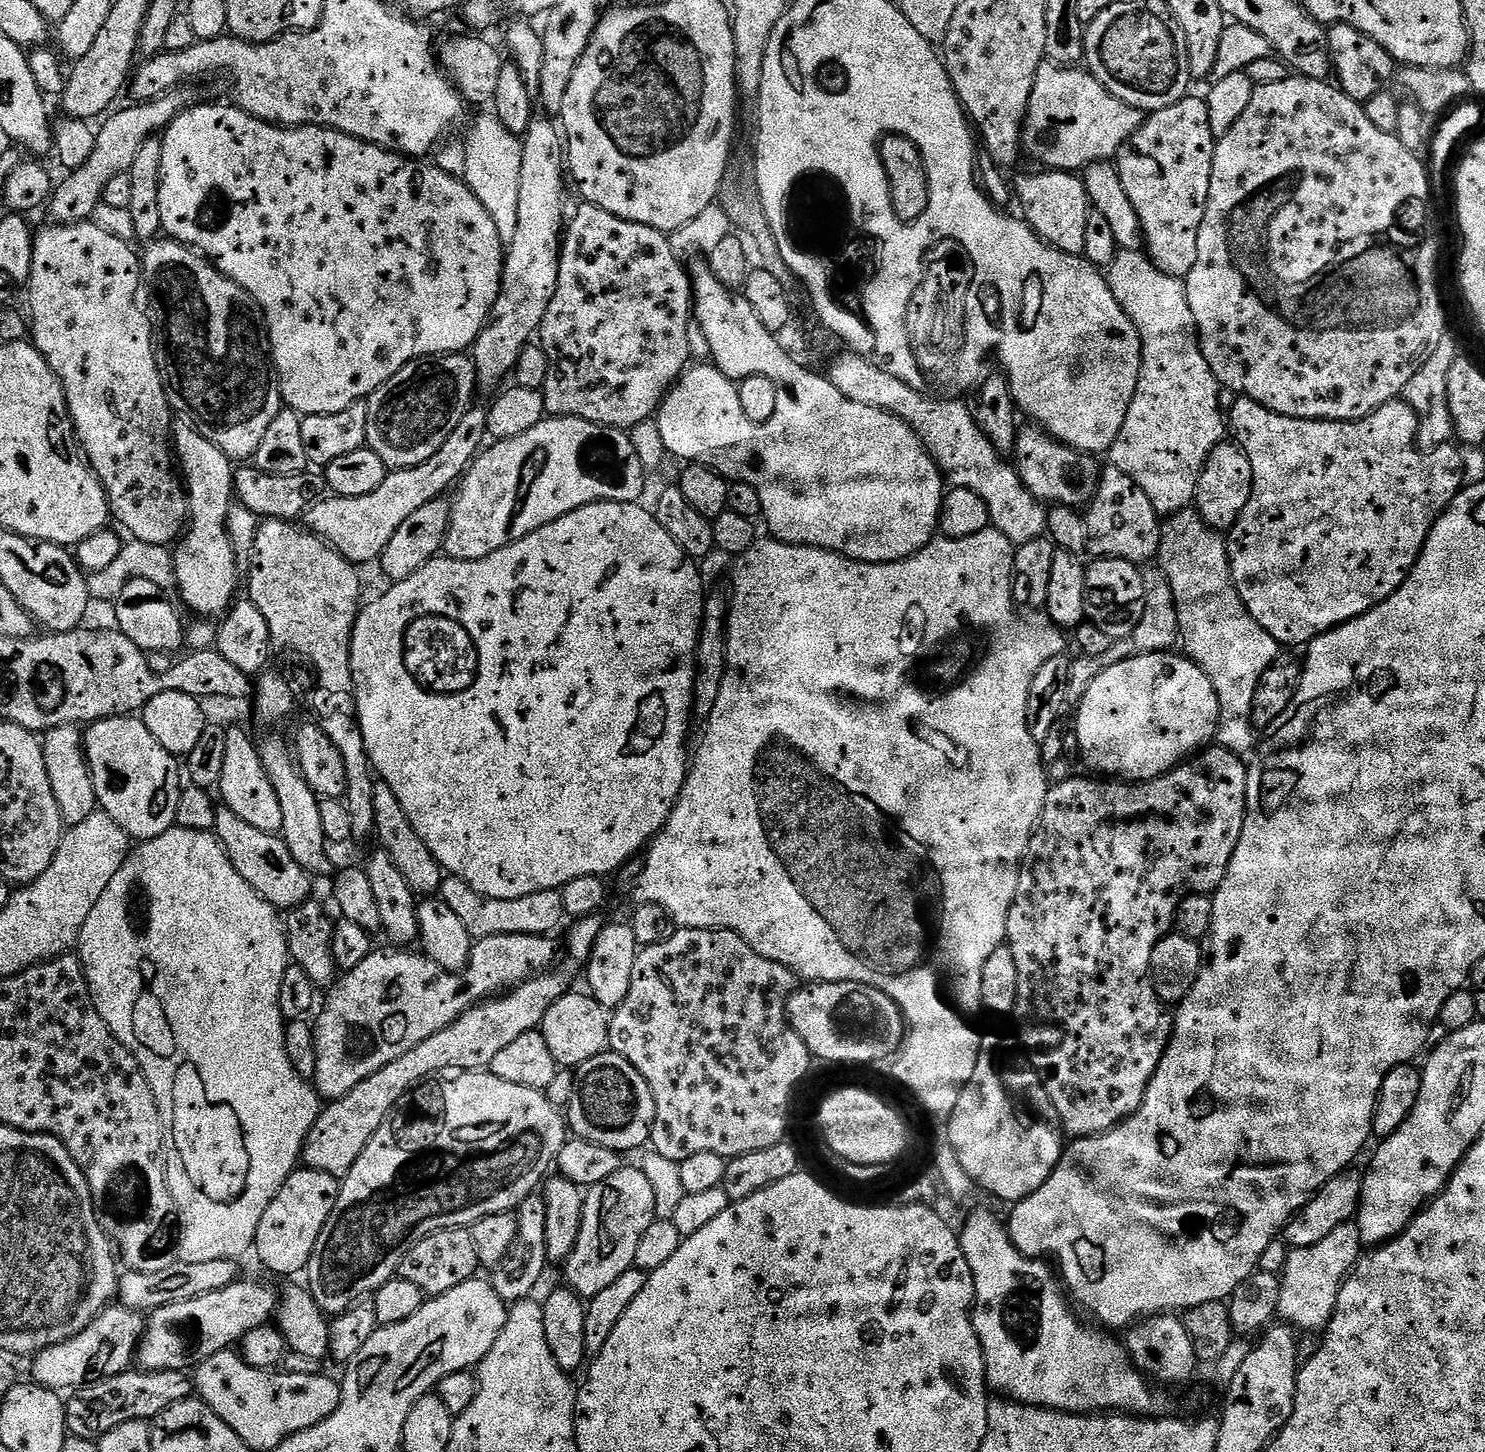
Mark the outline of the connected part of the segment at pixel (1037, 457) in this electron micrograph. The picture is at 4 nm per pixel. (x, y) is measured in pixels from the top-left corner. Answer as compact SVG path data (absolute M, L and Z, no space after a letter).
M1039 426L1028 427L1032 428L1021 427L1017 431L1014 467L1030 494L1048 506L1061 504L1080 510L1091 504L1102 471L1101 465L1096 465L1097 457L1061 444Z

